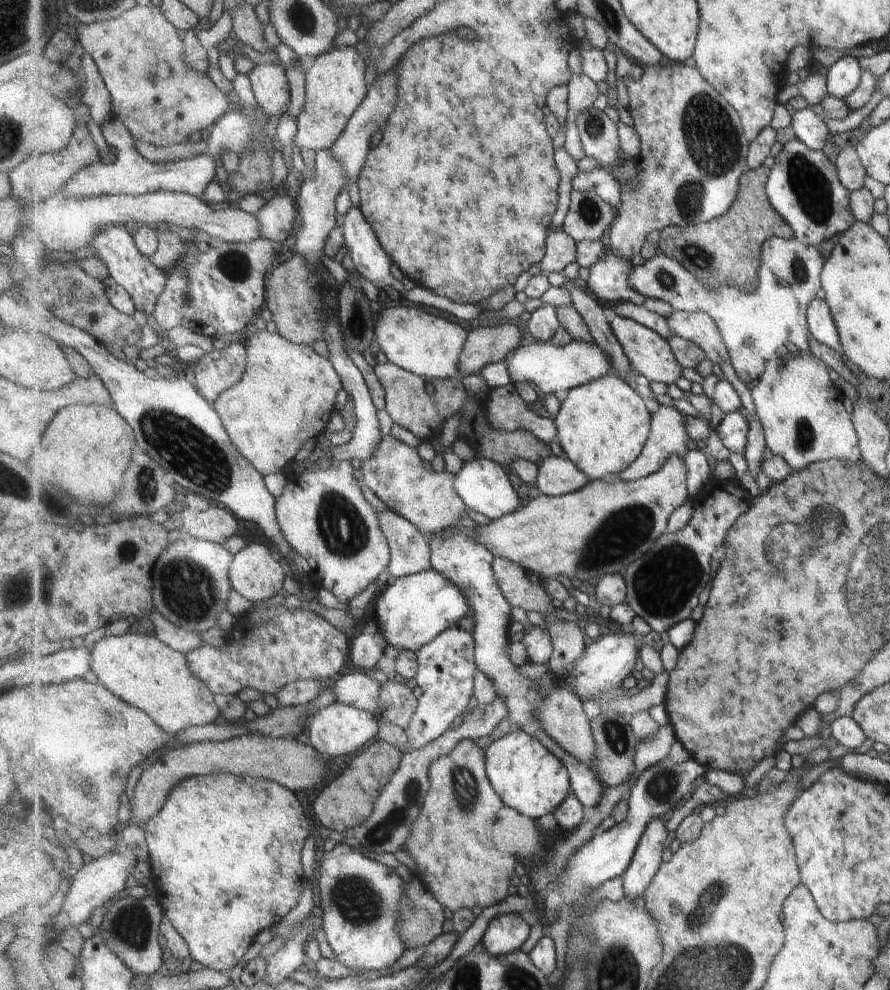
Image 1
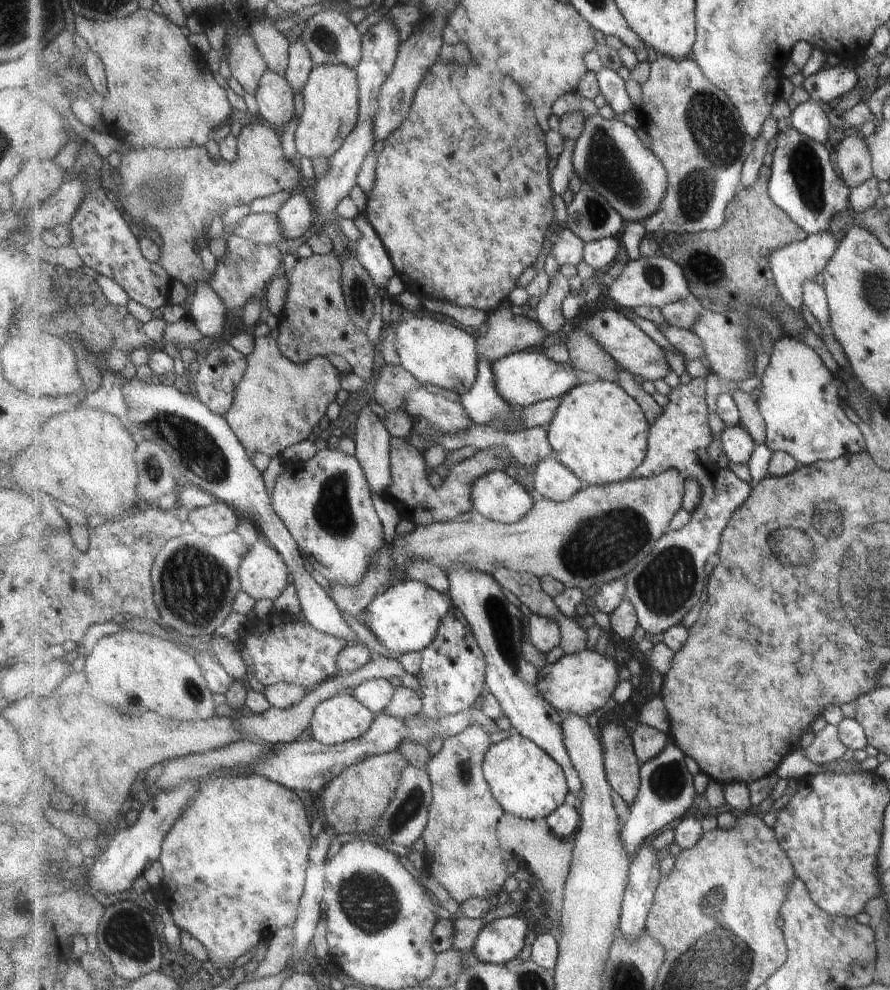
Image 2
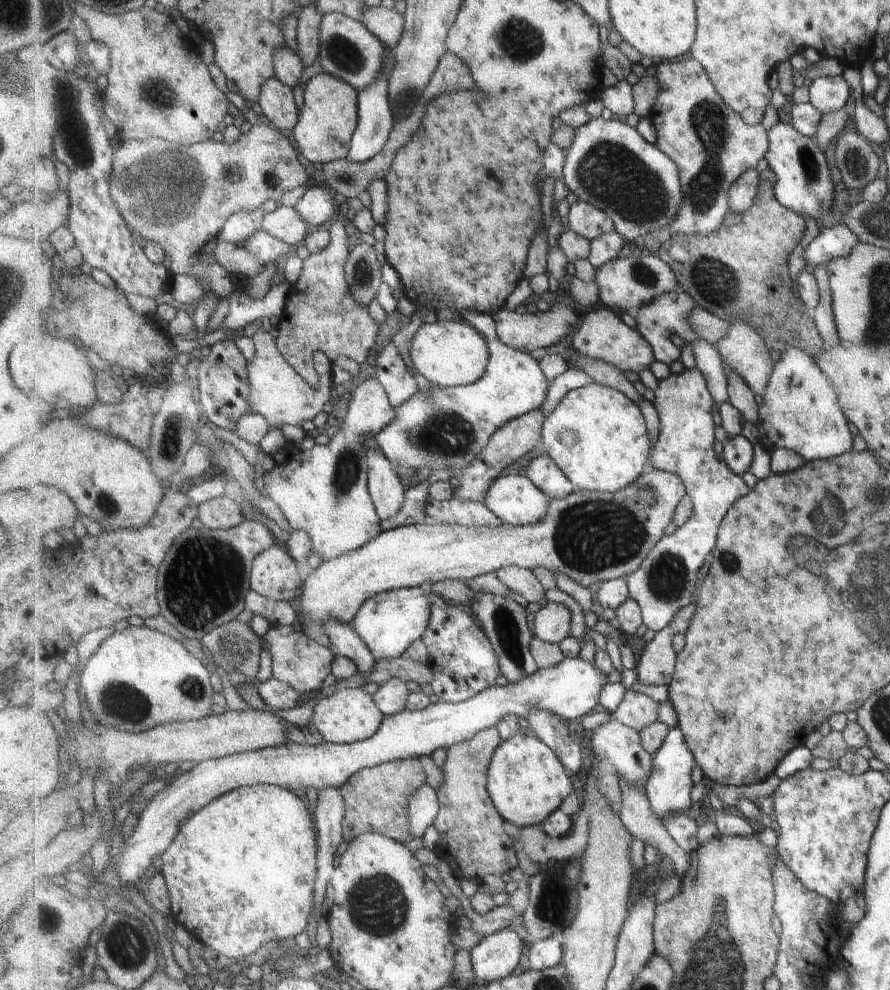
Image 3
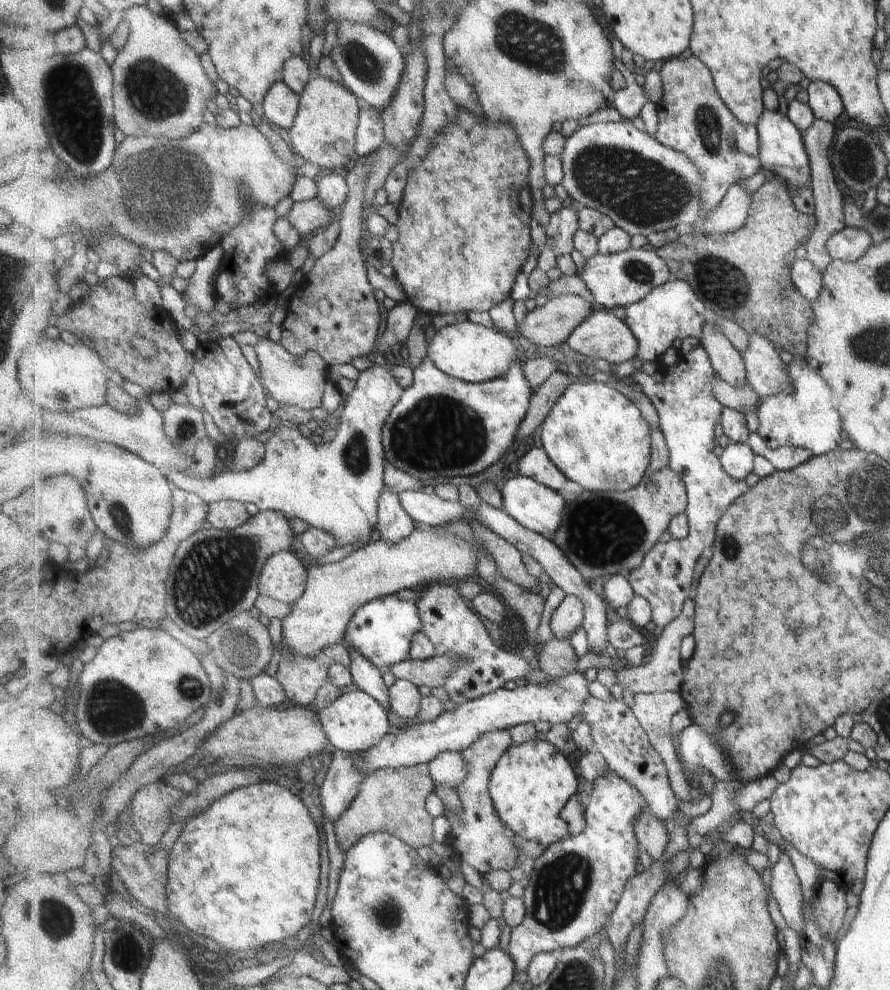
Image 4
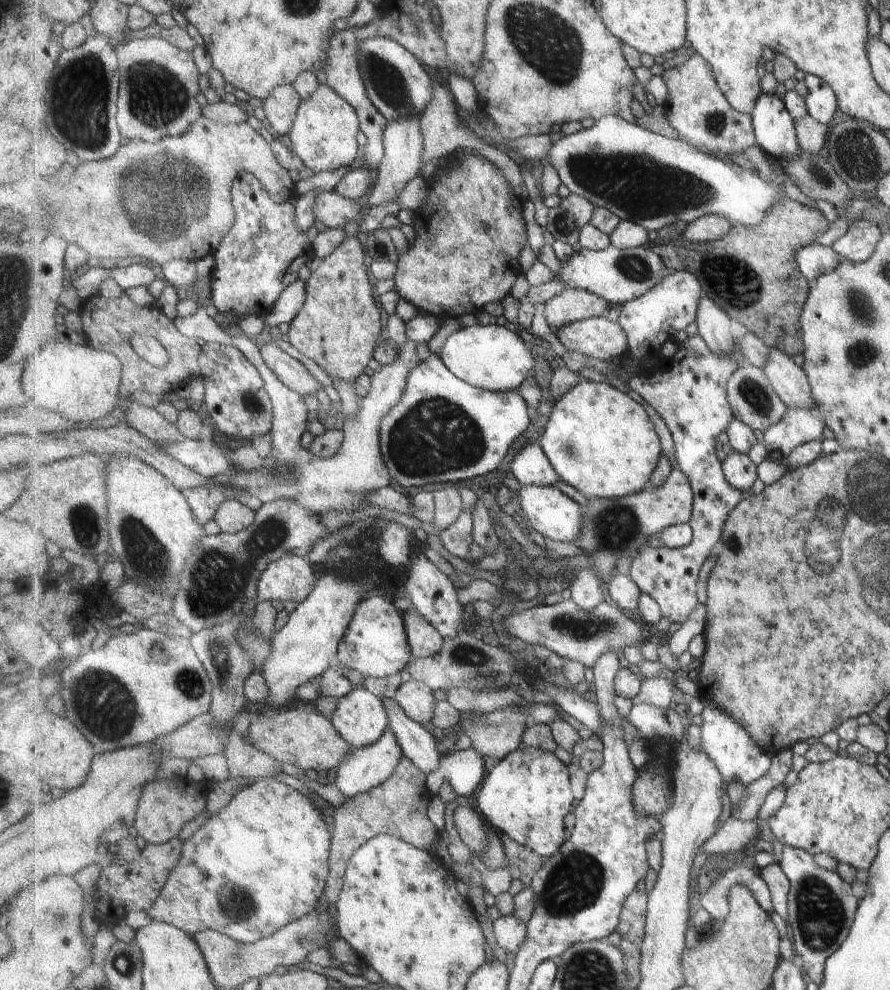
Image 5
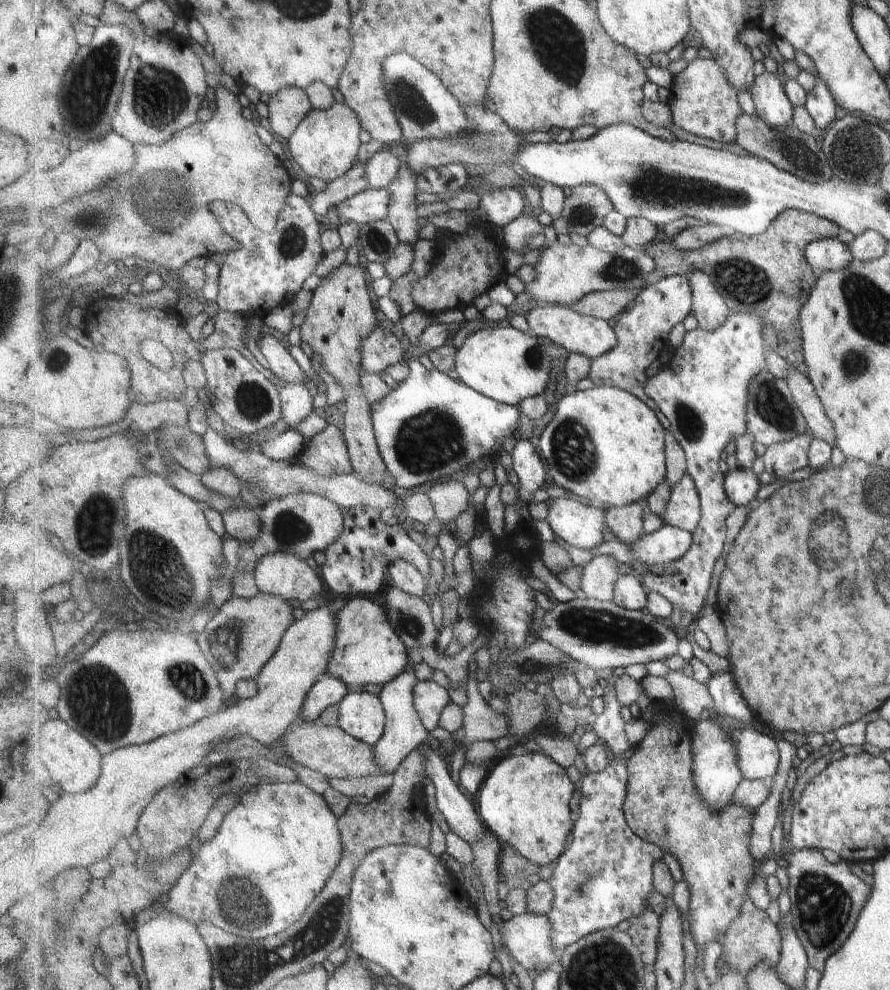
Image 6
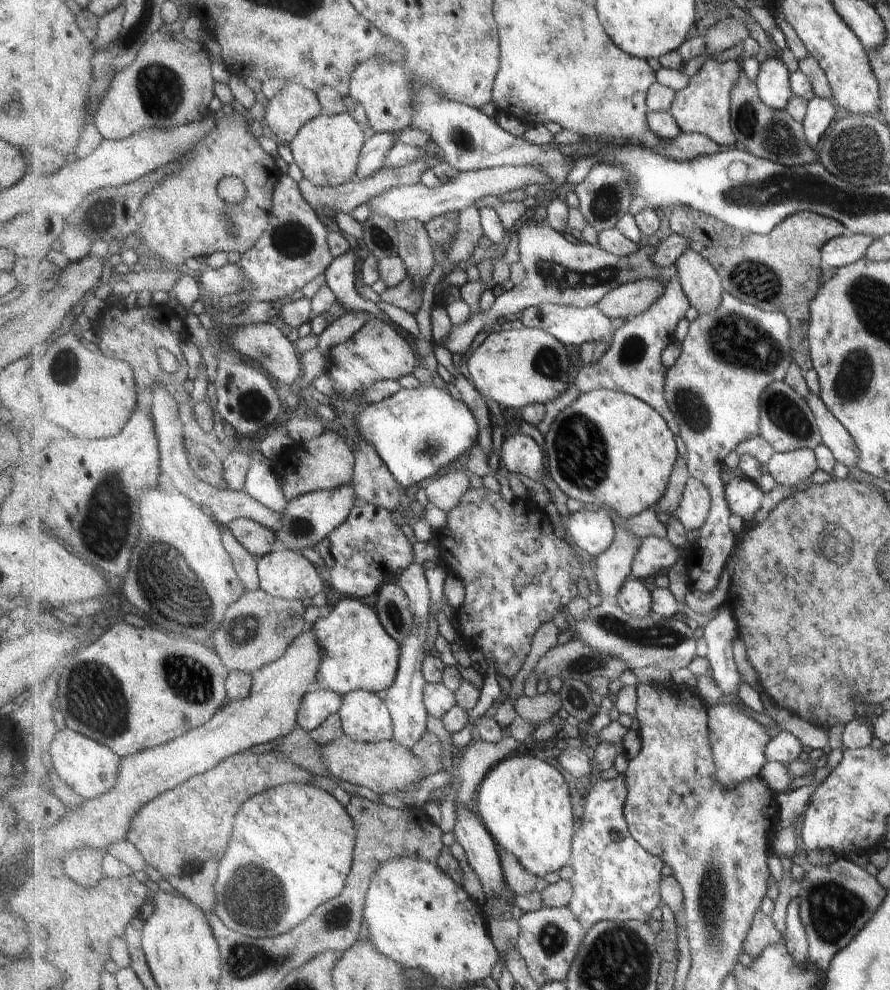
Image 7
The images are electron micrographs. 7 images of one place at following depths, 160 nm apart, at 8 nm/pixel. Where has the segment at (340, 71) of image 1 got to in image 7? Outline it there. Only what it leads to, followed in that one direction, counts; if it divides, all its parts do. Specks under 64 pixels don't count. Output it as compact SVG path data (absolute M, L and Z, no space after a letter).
M347 112L335 116L323 114L305 124L289 148L303 178L318 187L340 187L355 178L366 138L359 124Z

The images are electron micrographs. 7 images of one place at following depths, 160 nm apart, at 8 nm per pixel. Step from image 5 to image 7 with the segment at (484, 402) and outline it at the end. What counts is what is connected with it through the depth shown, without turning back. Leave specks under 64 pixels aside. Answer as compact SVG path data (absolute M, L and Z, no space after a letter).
M430 383L422 384L416 389L401 389L391 398L367 405L356 415L356 427L360 436L375 447L402 488L411 488L416 482L439 474L441 468L446 469L457 456L468 452L480 434L476 416L473 416L465 402L453 398L448 389L439 389Z

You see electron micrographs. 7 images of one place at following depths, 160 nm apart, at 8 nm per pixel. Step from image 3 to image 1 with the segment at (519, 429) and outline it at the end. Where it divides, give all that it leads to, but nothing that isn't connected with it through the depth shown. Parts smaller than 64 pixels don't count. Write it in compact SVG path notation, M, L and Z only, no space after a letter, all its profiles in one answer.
M389 433L382 438L375 456L367 462L358 463L358 474L364 484L388 507L409 522L426 536L457 526L467 504L455 490L456 474L427 470L416 448L397 440Z

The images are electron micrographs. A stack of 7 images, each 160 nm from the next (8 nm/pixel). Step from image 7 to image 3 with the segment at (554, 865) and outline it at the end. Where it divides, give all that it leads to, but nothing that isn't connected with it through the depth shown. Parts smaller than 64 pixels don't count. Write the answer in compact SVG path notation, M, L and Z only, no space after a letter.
M528 731L503 741L493 755L488 770L488 791L507 823L520 827L542 825L553 838L567 836L573 830L575 819L565 814L560 806L573 790L571 774L557 753Z

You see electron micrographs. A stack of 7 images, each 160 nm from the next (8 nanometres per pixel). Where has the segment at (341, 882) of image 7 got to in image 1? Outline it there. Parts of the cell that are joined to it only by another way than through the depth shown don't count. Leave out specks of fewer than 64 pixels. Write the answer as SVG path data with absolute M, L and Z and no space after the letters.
M215 773L214 775L199 775L188 778L173 789L164 807L152 819L148 820L143 829L149 856L151 856L149 860L154 880L157 880L157 886L161 890L161 896L157 900L165 908L165 914L169 916L169 920L173 922L177 932L187 940L192 958L198 961L203 968L209 967L216 971L230 972L243 960L243 956L253 946L253 942L261 930L267 930L267 928L273 930L281 922L281 919L296 909L299 904L304 891L303 881L305 879L303 864L301 864L301 850L303 850L309 834L313 833L313 828L309 826L305 810L295 797L295 792L277 781L265 777L246 777L231 773Z

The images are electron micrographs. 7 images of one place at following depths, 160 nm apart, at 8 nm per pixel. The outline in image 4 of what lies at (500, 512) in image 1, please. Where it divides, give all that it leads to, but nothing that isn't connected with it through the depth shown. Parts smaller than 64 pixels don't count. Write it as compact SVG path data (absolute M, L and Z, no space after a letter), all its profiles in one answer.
M519 474L517 477L507 480L501 486L501 494L503 495L505 510L525 528L551 539L562 527L568 501L556 490L535 479Z

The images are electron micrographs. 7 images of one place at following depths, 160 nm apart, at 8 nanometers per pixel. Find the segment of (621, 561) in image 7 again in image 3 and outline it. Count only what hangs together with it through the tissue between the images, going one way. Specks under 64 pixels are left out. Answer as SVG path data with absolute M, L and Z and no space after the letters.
M546 602L531 610L530 624L535 637L559 645L571 634L571 612L563 603Z

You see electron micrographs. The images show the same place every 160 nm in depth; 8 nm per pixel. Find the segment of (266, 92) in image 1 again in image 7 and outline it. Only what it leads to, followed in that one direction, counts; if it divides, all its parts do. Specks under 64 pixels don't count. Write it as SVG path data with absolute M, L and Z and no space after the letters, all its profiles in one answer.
M287 82L269 100L265 122L281 140L291 144L305 124L323 114L323 105L313 89Z

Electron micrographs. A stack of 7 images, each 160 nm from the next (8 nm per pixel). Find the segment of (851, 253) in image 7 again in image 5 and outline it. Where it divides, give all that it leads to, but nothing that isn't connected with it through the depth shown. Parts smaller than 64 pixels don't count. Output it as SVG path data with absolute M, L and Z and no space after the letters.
M816 243L809 244L797 254L797 266L811 287L815 286L819 276L831 272L839 260L840 257L831 248Z

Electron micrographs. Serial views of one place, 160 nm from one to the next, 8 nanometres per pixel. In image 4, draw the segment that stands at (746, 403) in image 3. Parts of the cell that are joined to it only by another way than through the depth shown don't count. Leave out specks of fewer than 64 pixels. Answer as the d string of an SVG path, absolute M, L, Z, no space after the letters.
M711 321L704 324L700 342L708 352L712 365L721 379L736 387L742 387L748 382L742 352L731 344L722 330L718 329L717 324Z

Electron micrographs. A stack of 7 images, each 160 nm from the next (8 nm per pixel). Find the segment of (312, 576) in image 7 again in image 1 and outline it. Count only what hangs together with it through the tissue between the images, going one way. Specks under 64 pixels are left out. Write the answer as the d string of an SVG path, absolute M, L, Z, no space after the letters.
M255 542L245 546L235 555L230 579L237 592L240 592L252 603L259 602L284 594L285 568L283 568L283 564L279 564L274 549L269 550L265 544Z

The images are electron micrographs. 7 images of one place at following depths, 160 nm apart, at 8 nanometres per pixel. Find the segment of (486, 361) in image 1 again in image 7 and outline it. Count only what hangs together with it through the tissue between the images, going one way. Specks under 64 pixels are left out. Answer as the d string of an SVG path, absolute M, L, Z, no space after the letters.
M640 278L638 281L622 284L612 290L604 299L596 305L609 318L623 318L629 320L645 314L666 293L665 281L661 279Z

